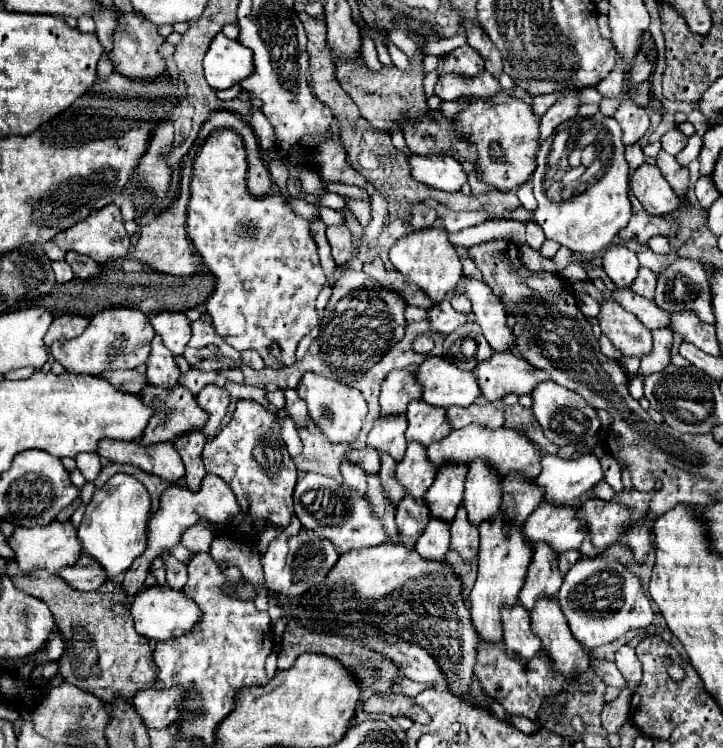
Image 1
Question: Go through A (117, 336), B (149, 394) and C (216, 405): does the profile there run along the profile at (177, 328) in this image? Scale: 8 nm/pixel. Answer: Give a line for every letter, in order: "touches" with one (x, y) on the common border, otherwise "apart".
A: touches (151, 324)
B: apart
C: apart

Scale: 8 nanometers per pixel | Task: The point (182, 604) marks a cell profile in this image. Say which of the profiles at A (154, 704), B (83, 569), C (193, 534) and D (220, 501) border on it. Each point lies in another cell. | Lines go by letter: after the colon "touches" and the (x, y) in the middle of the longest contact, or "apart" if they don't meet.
A: apart
B: apart
C: apart
D: touches (138, 593)

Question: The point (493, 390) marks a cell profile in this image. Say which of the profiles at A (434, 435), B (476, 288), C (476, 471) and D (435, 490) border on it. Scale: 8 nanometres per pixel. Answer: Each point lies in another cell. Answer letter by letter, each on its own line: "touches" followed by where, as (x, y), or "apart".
A: apart
B: touches (503, 350)
C: apart
D: apart

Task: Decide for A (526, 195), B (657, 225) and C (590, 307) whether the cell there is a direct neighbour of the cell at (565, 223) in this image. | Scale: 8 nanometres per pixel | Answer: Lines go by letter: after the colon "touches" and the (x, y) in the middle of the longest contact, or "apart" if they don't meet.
A: touches (536, 201)
B: touches (631, 212)
C: apart

